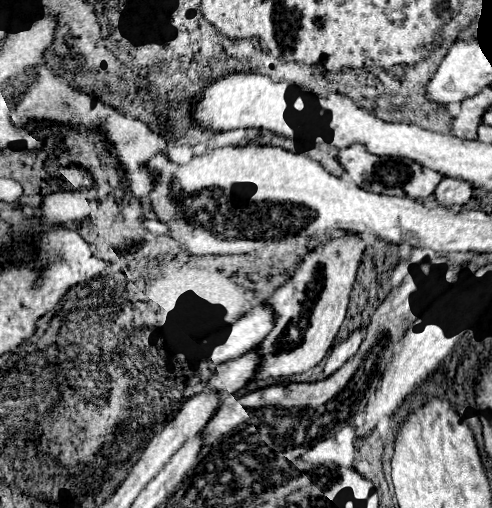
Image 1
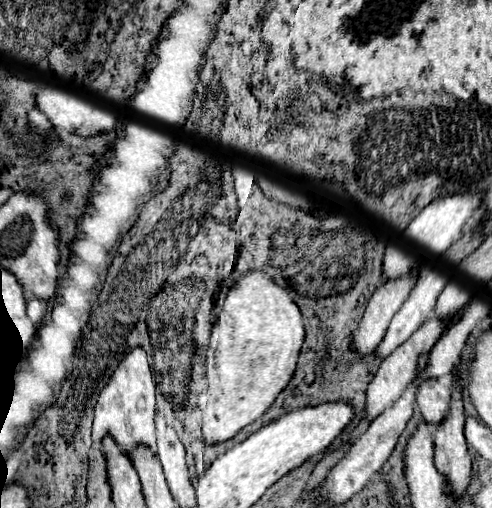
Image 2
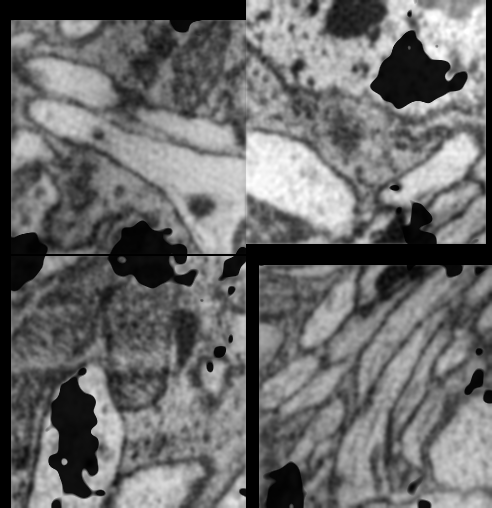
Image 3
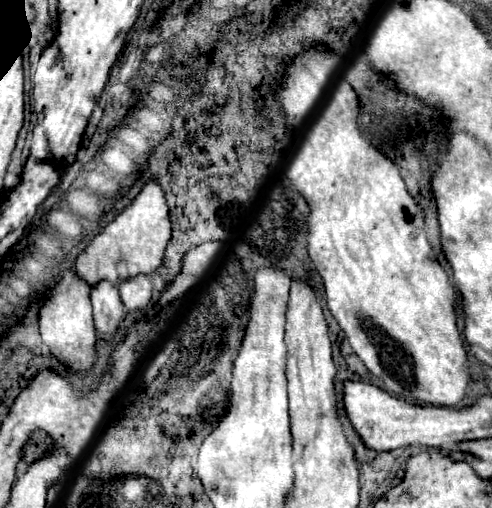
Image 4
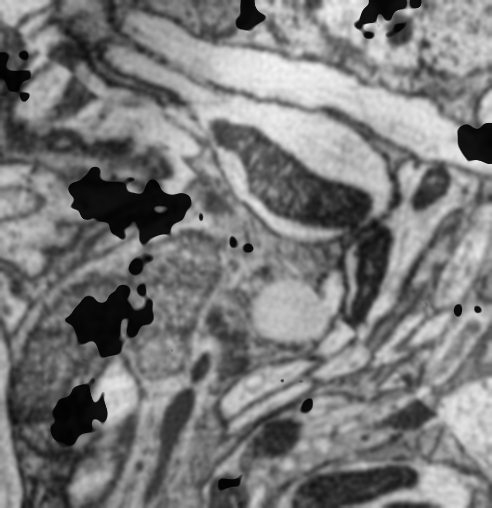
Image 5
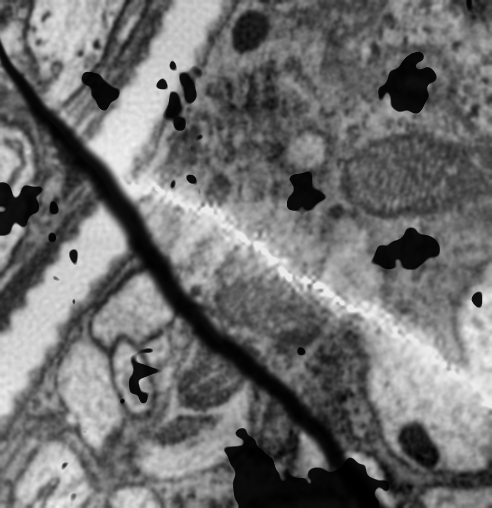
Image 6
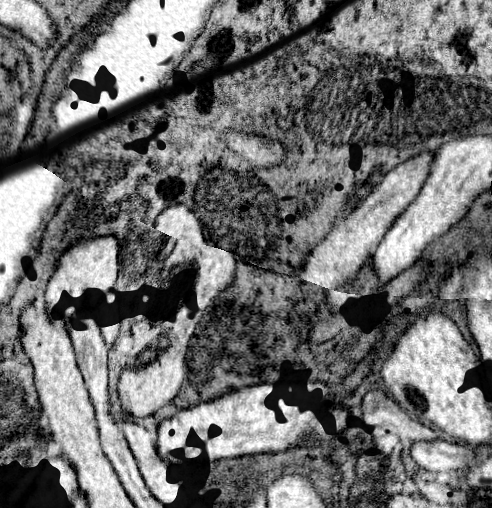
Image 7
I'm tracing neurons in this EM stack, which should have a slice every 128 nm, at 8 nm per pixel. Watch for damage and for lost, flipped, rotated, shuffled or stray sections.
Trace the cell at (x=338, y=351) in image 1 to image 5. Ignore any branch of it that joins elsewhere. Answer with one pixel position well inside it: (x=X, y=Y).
(x=429, y=332)

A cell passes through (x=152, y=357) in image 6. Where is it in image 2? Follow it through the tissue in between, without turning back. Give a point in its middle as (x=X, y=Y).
(x=171, y=453)

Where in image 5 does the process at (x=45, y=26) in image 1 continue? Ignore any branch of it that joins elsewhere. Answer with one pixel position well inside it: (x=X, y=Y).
(x=73, y=95)

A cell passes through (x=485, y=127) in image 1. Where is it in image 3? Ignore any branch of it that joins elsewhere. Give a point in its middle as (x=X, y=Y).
(x=445, y=285)

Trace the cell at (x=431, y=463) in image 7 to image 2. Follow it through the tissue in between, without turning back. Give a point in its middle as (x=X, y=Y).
(x=488, y=444)

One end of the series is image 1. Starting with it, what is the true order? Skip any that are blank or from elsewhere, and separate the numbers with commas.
1, 5, 3, 2, 7, 6, 4

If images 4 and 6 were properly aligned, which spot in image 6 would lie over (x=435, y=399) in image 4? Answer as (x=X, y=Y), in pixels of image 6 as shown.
(x=438, y=457)

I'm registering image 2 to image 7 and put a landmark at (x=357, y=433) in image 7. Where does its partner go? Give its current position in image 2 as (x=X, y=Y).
(x=431, y=442)

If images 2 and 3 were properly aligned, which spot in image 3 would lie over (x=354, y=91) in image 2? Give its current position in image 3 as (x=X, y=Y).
(x=316, y=81)

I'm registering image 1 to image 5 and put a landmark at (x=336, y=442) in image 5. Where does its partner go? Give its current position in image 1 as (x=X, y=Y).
(x=287, y=440)

